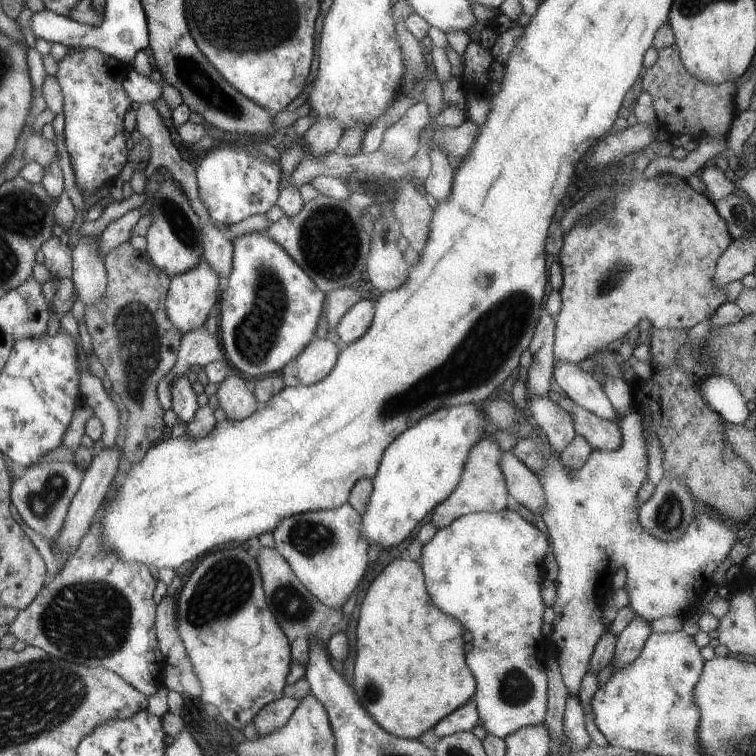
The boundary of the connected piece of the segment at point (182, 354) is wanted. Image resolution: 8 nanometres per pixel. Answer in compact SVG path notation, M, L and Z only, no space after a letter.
M202 325L196 330L186 333L181 340L181 345L178 351L176 364L168 374L165 374L157 386L157 395L164 410L171 408L171 382L179 376L187 375L188 368L194 366L205 367L207 364L222 361L225 359L223 349L221 348L220 340L216 340L208 331L205 325Z

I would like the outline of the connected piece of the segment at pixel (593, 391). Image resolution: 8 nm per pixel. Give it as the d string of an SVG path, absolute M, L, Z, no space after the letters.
M558 361L553 372L558 386L577 405L584 407L597 417L618 422L618 414L602 385L595 376L579 367L580 363Z

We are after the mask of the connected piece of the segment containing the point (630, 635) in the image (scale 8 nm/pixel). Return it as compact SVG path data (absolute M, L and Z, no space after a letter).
M636 616L626 626L615 644L615 653L611 660L614 672L626 668L640 654L651 632L651 622L640 616Z

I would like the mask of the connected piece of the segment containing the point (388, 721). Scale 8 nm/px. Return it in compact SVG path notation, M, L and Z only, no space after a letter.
M402 554L378 574L364 596L356 634L353 688L367 713L387 733L416 740L475 695L477 682L464 658L464 626L434 606L419 561Z

